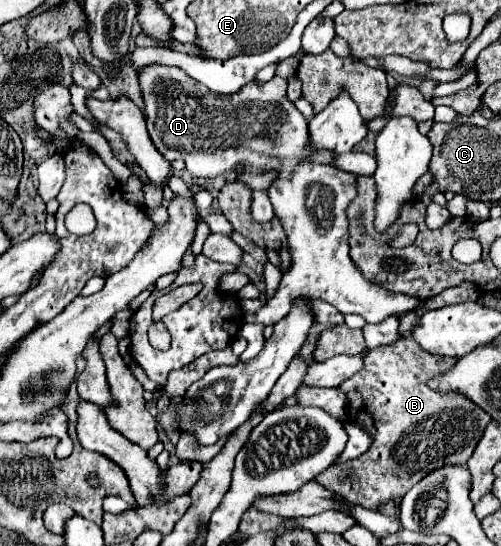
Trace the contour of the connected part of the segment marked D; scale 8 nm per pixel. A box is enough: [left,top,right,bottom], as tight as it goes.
[137,64,419,326]

